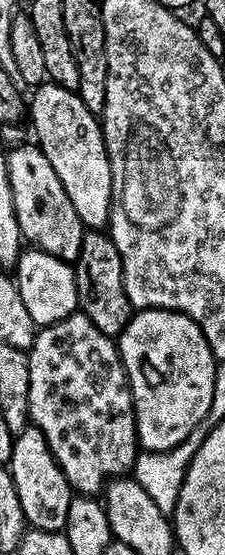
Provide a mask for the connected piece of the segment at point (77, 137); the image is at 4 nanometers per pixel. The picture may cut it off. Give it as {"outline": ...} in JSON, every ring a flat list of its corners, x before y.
{"outline":[[45,82,33,92,34,100,28,103,28,123,34,126,36,143,41,147,49,164,60,177,68,200,76,209,86,229,102,229,110,221,112,201,112,169,102,136,99,116,94,115,80,101,77,91,69,91,59,83]]}

